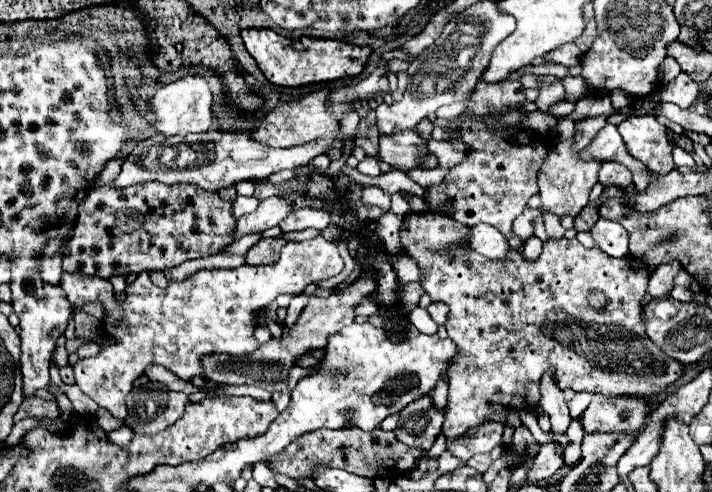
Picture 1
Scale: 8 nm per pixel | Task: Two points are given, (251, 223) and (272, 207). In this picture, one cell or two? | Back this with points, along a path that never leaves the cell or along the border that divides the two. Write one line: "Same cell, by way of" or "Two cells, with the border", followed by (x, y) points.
Same cell, by way of (261, 218)

